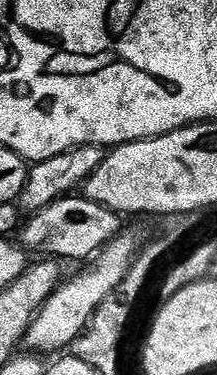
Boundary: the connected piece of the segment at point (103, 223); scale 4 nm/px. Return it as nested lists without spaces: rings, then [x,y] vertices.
[[[86,197],[58,199],[45,205],[45,209],[34,212],[28,219],[31,220],[22,224],[17,235],[23,250],[28,253],[36,251],[39,254],[36,256],[54,257],[59,261],[90,260],[123,229],[123,221],[118,212],[109,210],[105,205],[97,205]]]

